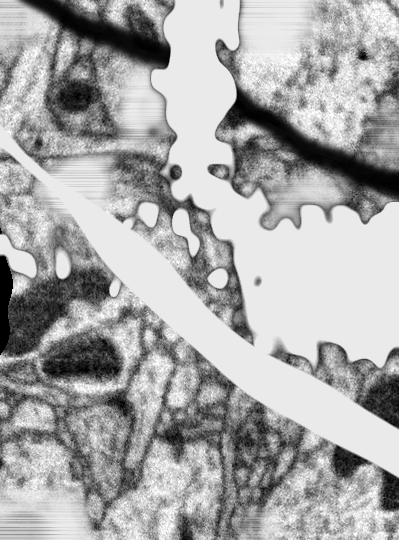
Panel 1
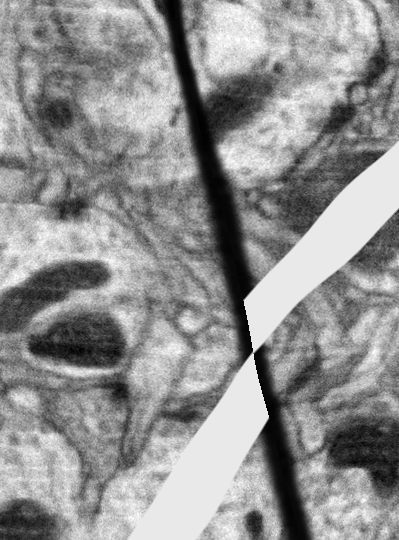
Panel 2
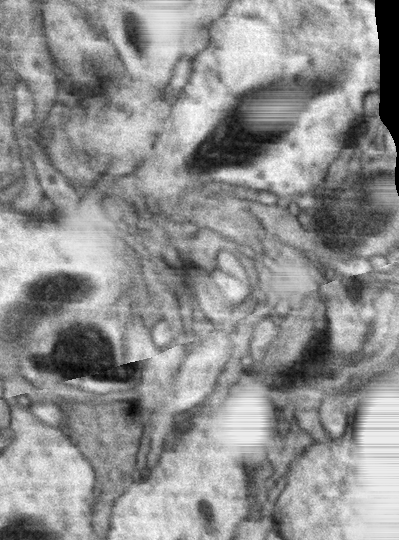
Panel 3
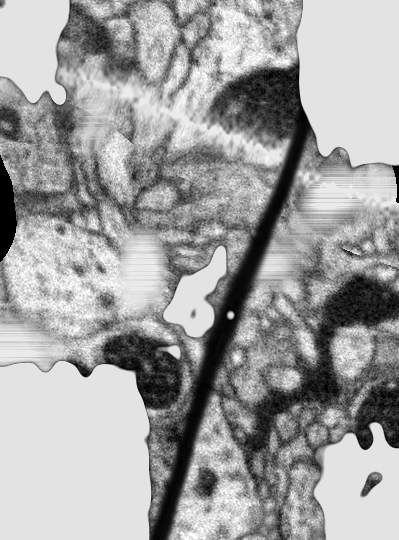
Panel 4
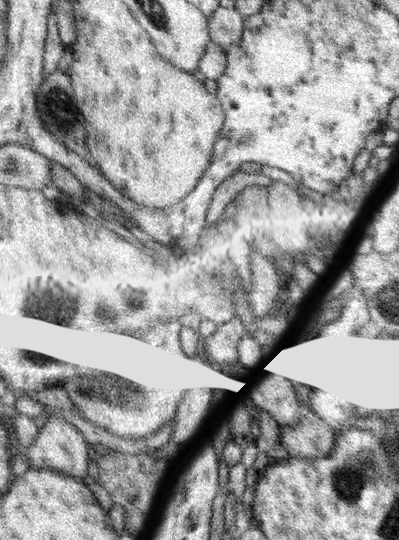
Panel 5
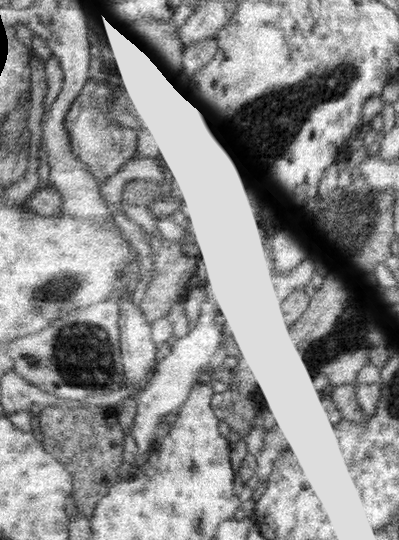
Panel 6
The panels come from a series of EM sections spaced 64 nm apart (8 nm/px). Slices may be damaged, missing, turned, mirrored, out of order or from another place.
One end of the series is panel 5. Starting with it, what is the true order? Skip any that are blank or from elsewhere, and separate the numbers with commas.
5, 1, 2, 3, 6, 4

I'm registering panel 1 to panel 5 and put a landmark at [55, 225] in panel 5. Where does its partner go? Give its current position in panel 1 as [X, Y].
[51, 224]

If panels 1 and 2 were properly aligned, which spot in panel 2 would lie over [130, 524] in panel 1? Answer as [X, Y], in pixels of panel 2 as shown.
[128, 502]

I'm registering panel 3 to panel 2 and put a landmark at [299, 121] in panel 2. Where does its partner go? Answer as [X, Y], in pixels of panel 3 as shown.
[322, 136]

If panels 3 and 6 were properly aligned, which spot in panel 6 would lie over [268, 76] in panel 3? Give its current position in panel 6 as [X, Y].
[276, 85]

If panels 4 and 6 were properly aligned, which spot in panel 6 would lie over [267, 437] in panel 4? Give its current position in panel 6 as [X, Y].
[250, 425]

